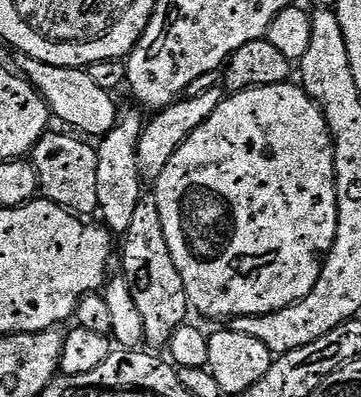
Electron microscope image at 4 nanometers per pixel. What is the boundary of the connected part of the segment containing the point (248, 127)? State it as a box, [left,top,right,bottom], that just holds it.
[155,81,337,320]

